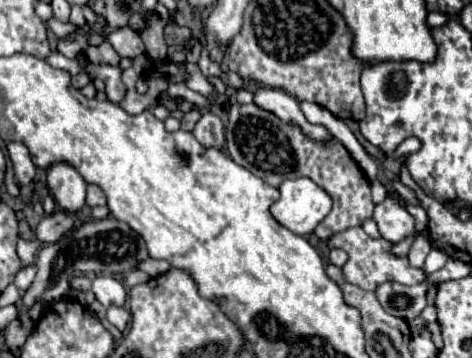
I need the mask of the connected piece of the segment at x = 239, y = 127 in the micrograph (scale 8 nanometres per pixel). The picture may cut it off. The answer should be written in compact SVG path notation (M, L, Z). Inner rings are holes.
M238 104L230 106L230 122L226 126L226 148L230 158L262 178L266 184L278 188L288 178L310 178L332 198L334 206L330 214L316 226L314 234L320 240L328 240L334 232L344 232L352 226L362 226L364 220L372 218L374 204L370 196L370 186L354 158L338 142L312 142L302 134L298 126L284 124L274 114L258 108L256 104Z

